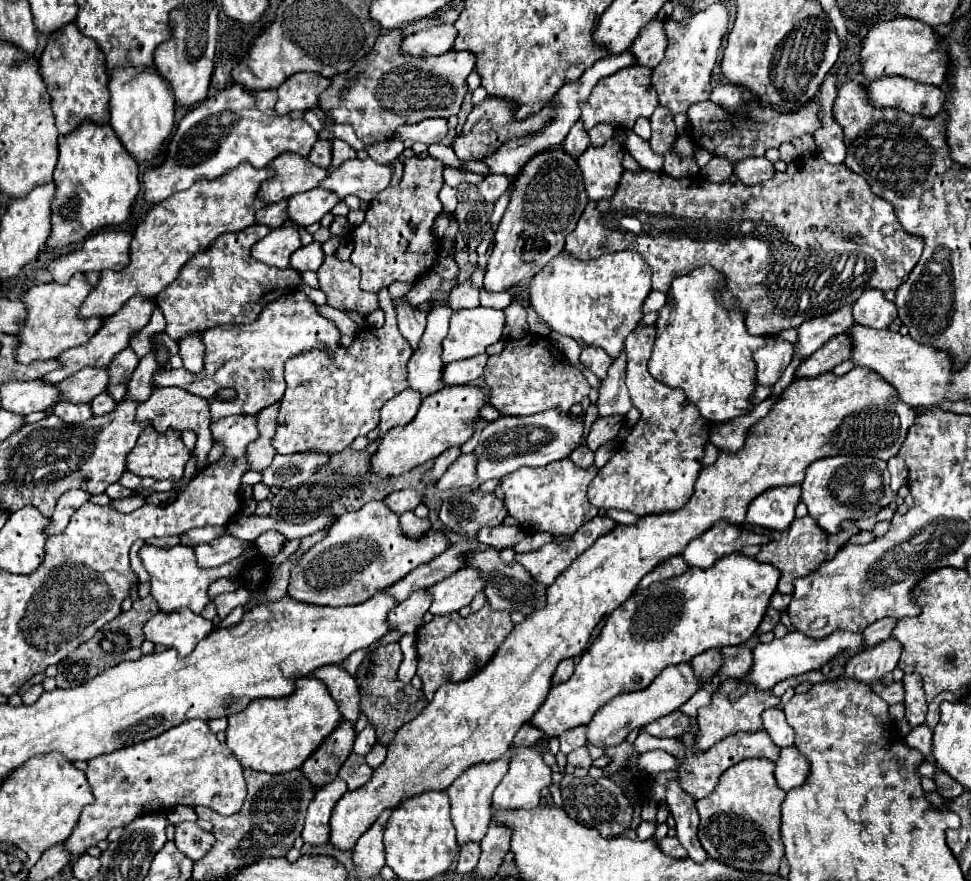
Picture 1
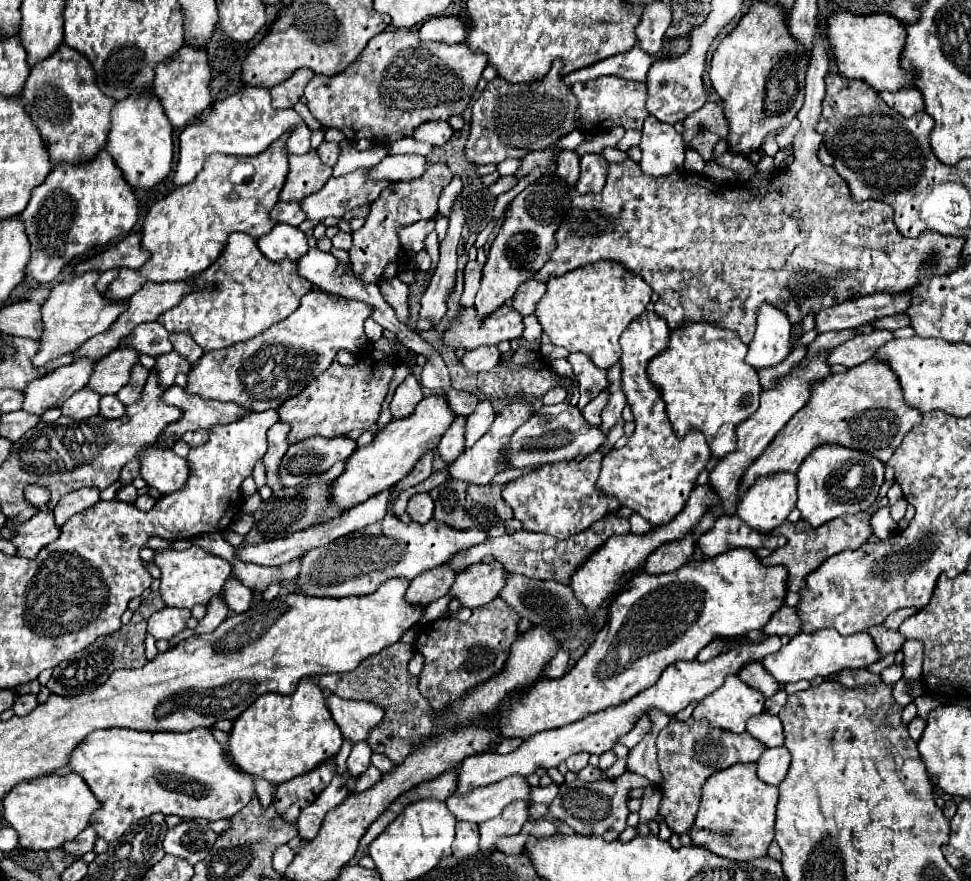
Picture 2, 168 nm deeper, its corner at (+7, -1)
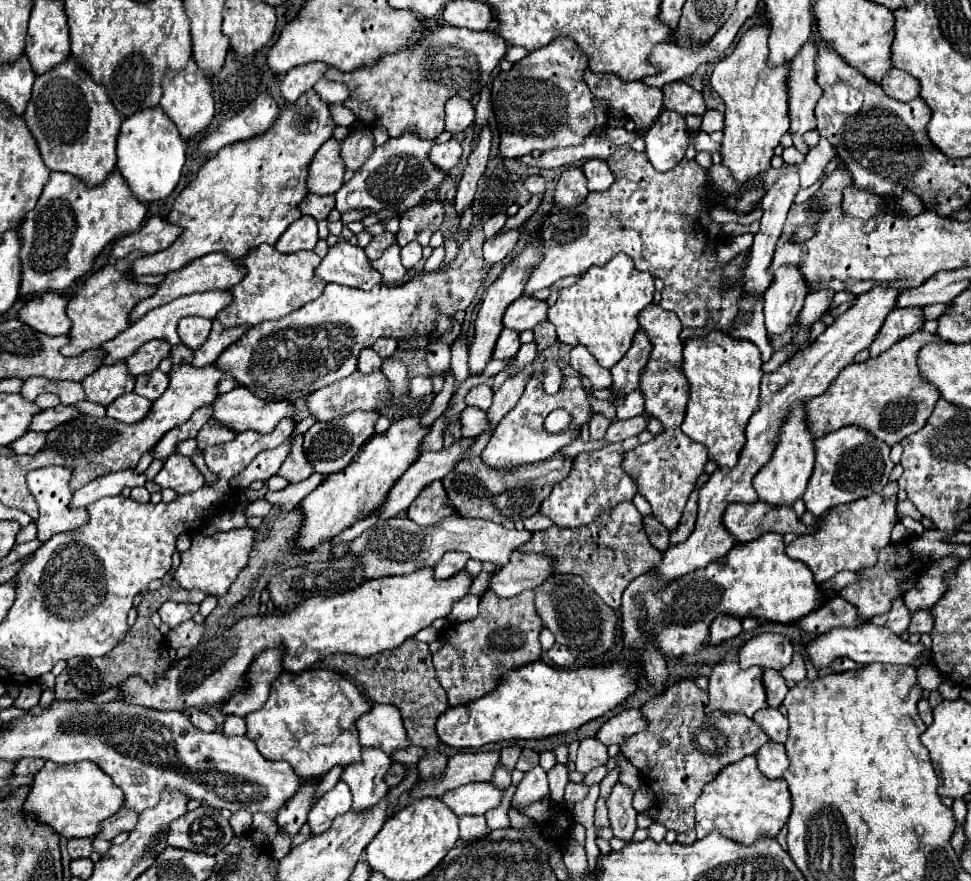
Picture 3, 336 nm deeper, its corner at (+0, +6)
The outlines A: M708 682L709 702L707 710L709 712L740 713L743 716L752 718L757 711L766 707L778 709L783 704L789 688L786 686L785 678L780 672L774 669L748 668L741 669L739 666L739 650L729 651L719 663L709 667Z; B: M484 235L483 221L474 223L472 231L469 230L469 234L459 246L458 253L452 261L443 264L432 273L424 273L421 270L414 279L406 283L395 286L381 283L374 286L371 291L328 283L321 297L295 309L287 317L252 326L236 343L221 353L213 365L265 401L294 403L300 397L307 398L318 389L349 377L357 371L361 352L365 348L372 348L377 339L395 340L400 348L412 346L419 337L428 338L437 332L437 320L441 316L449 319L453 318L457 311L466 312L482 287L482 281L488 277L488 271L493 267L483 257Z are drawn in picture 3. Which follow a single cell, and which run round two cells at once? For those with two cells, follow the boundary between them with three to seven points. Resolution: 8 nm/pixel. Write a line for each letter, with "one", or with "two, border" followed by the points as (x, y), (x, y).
A: two, border (763, 669), (762, 682), (768, 706)
B: one

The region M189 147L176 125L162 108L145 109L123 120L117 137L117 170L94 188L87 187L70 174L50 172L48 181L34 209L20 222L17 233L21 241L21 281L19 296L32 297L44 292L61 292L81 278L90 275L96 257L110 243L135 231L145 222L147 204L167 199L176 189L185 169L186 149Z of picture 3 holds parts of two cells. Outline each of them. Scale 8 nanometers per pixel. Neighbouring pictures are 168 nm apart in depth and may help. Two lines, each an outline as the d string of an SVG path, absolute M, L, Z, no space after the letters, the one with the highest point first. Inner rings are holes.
M162 108L145 109L122 122L117 137L117 171L126 180L132 196L142 204L167 199L183 175L188 147L188 141L182 138Z
M117 170L114 171L114 174L109 175L104 183L94 188L87 187L83 181L70 176L70 174L50 172L42 195L40 195L34 209L26 214L17 228L21 241L22 272L19 296L32 297L32 295L44 292L64 293L73 287L81 278L90 275L96 257L102 253L107 245L115 242L119 237L139 231L143 227L146 211L146 205L132 196L132 191L128 188L126 180Z

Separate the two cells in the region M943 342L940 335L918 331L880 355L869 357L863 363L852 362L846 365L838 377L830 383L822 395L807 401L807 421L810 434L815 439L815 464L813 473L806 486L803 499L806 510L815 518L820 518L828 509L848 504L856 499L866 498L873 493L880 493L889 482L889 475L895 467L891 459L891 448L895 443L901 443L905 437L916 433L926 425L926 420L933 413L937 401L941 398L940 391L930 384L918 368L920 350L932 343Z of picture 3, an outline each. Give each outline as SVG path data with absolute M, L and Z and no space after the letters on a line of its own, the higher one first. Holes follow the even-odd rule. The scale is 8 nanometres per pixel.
M920 330L901 339L878 356L870 356L863 363L846 365L825 393L805 404L810 434L817 440L840 427L858 425L892 448L895 443L901 443L905 437L922 429L941 394L935 385L920 374L918 354L925 345L942 342L937 332Z
M846 425L826 433L815 440L815 449L813 473L801 499L806 510L818 519L834 506L882 492L889 482L892 468L895 467L890 446L858 425Z

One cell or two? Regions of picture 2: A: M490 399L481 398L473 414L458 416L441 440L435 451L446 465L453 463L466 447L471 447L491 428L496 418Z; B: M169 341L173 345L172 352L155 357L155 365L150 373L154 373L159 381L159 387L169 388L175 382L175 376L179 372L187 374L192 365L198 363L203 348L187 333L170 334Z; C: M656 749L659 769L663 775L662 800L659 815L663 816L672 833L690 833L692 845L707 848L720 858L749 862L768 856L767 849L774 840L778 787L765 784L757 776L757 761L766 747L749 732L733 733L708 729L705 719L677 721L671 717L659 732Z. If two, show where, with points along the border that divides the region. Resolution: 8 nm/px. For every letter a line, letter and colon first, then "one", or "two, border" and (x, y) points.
A: two, border (466, 417), (463, 435), (465, 447)
B: two, border (174, 348), (177, 354), (191, 365)
C: two, border (755, 763), (733, 763), (715, 771), (704, 782), (690, 832)

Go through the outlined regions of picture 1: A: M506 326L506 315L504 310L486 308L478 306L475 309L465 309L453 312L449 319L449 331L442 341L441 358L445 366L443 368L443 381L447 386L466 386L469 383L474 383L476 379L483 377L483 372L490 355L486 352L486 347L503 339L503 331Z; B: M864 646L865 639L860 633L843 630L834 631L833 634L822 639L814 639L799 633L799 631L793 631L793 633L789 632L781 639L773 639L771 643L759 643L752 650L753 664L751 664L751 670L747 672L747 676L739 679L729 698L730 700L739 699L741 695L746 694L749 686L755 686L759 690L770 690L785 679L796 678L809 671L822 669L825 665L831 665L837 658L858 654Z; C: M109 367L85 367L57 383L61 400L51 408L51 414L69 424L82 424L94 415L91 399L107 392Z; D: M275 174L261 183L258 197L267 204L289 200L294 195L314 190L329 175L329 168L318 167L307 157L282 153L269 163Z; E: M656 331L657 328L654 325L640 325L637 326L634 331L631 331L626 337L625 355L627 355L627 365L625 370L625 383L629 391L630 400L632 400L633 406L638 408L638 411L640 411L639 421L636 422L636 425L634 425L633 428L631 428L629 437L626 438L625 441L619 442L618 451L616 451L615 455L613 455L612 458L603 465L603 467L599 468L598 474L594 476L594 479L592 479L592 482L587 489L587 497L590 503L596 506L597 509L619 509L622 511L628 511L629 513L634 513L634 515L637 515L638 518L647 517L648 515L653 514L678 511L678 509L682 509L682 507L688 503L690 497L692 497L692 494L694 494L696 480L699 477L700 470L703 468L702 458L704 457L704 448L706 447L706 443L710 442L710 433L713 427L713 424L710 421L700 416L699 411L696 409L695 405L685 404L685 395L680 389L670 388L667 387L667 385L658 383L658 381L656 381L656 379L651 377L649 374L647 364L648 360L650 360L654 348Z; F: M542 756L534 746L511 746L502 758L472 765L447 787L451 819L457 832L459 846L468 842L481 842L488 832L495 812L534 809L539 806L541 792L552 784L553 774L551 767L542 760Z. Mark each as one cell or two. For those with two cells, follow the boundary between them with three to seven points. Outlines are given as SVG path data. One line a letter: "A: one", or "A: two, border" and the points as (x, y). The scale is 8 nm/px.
A: two, border (484, 352), (464, 358), (445, 364)
B: one
C: two, border (61, 400), (75, 402), (89, 403)
D: one
E: one
F: two, border (511, 748), (512, 758), (508, 763), (508, 769), (490, 796), (490, 807), (494, 812)

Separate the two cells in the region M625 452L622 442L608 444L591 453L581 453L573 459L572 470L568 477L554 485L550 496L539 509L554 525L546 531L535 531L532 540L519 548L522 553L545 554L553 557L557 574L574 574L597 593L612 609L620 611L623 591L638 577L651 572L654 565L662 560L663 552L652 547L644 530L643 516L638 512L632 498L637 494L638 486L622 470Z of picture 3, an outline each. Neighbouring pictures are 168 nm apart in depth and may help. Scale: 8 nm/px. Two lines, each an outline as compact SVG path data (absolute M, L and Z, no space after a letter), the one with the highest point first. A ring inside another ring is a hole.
M622 442L608 444L600 450L591 453L581 453L573 459L572 470L568 477L554 485L550 496L544 500L539 509L555 525L577 529L588 525L602 512L616 507L623 501L631 501L637 494L638 486L630 476L622 470L625 452Z
M623 501L588 525L577 529L553 525L546 531L535 531L532 540L519 548L522 553L553 557L557 574L574 574L597 593L612 609L620 611L623 591L638 577L651 572L662 560L663 552L652 547L644 530L643 516L634 503Z

